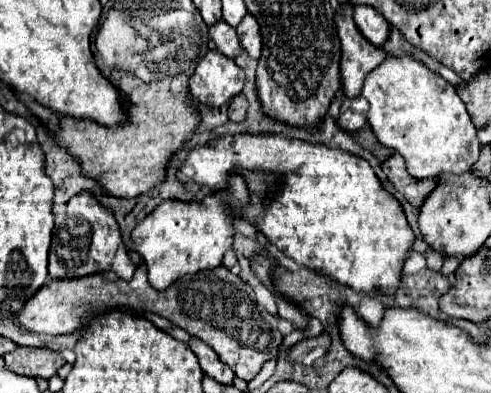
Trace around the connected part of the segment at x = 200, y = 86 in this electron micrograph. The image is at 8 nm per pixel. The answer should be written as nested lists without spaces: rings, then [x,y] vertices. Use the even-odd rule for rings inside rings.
[[[209,50],[189,78],[189,92],[203,106],[219,108],[237,96],[243,90],[243,84],[243,70],[219,54],[219,50]]]

